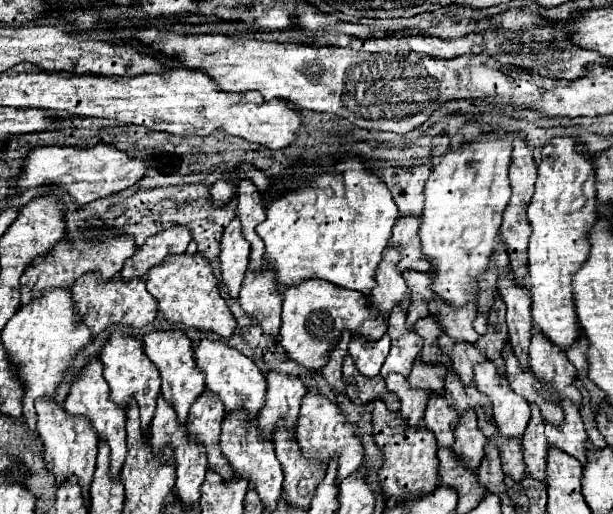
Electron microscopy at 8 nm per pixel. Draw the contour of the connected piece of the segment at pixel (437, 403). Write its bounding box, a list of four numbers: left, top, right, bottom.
[424,393,460,447]

